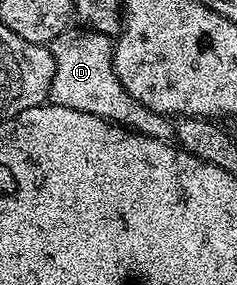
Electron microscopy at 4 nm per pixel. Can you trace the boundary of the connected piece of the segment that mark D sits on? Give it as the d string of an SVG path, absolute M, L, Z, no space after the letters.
M72 27L62 32L49 46L54 57L54 79L48 100L57 106L97 115L149 138L173 143L175 124L166 115L153 112L133 99L116 75L114 40L86 27Z

